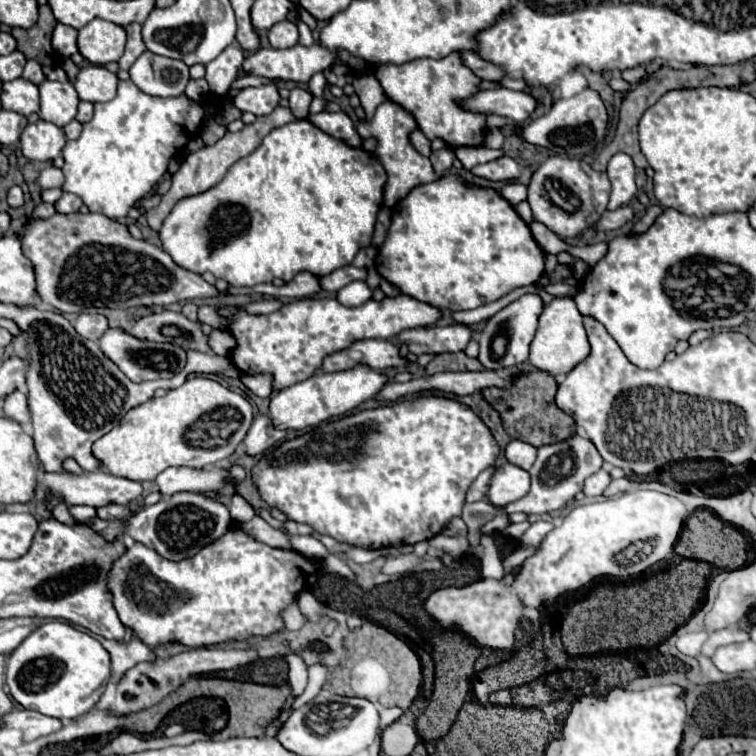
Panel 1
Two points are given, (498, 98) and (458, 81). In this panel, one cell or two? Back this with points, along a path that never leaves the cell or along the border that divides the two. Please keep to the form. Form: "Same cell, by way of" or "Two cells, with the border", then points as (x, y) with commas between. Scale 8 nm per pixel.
Two cells, with the border (479, 90), (471, 97), (457, 100), (457, 104), (466, 111), (483, 113), (486, 116)

